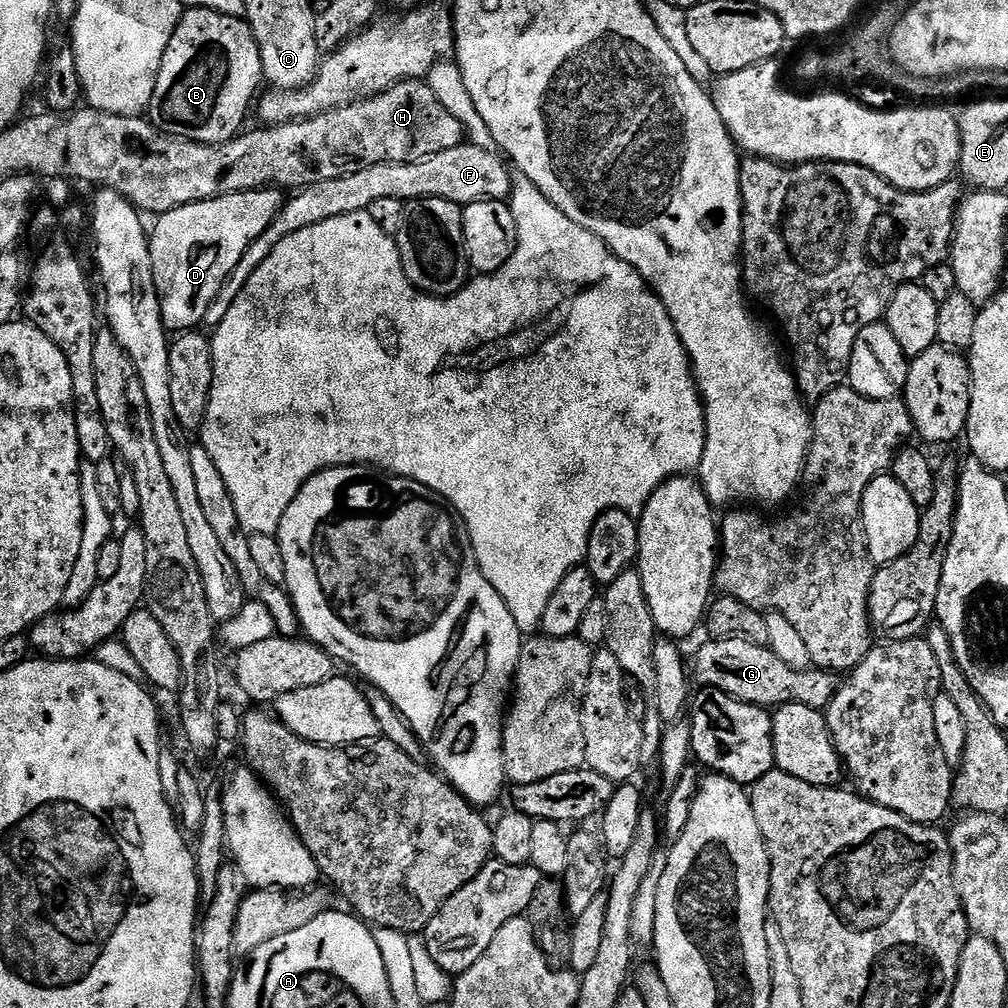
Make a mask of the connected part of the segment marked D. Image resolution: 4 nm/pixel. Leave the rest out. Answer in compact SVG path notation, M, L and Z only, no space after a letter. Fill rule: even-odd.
M256 188L252 192L226 194L213 200L203 200L175 208L163 213L157 219L160 221L156 225L151 225L148 249L164 327L169 333L183 334L203 325L206 310L210 310L210 302L214 302L223 284L231 277L235 266L242 261L247 248L274 222L285 201L285 193L279 188Z

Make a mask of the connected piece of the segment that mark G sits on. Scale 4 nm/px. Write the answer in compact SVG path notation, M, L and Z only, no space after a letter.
M705 639L705 644L696 652L696 657L691 657L690 672L700 686L704 688L717 688L735 700L741 700L747 704L756 704L759 708L775 710L782 704L801 704L811 708L827 709L828 704L834 698L838 687L838 680L833 673L820 668L809 666L807 668L791 668L774 654L771 648L763 644L751 644L748 640L714 640Z

